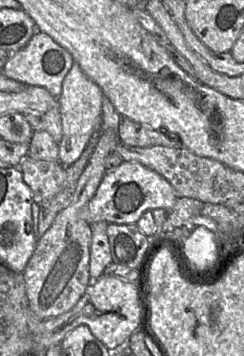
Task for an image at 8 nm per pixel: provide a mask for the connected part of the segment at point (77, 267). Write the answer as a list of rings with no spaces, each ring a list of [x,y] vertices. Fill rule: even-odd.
[[[101,131],[99,142],[89,164],[81,174],[70,204],[60,211],[50,228],[37,239],[35,250],[23,272],[29,305],[41,320],[57,317],[68,312],[79,301],[91,283],[89,274],[91,224],[82,218],[82,210],[93,198],[107,173],[105,160],[120,143],[118,132]]]

